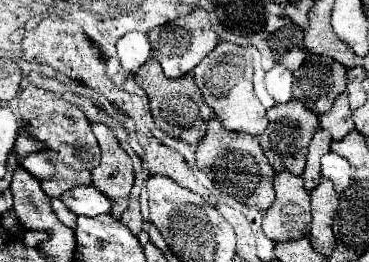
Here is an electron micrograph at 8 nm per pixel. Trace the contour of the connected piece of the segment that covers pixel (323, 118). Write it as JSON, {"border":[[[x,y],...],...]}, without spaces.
{"border":[[[341,94],[329,112],[319,116],[319,126],[331,134],[333,140],[341,140],[345,134],[353,130],[351,110],[347,108],[347,94]]]}

